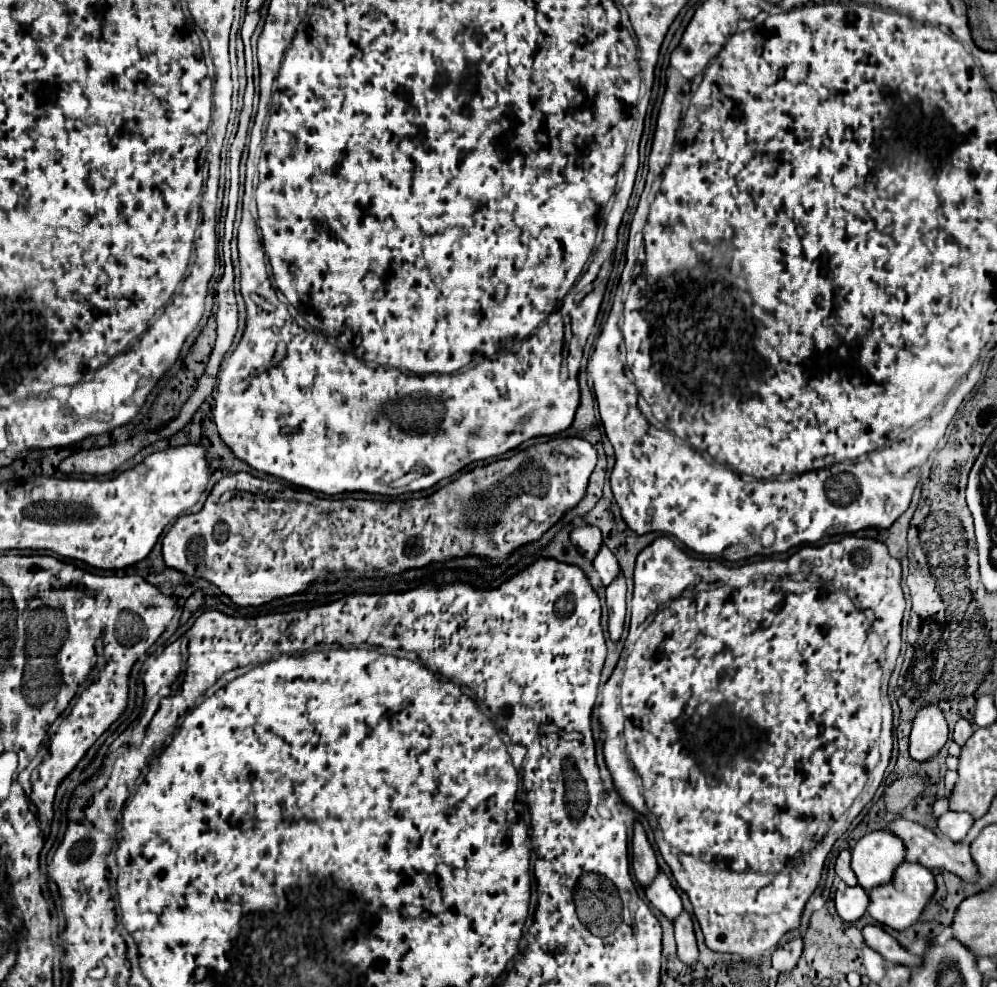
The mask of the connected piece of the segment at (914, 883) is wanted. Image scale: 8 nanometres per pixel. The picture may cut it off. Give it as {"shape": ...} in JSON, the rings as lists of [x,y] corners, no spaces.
{"shape":[[[903,863],[895,871],[895,877],[889,885],[881,885],[881,887],[871,889],[871,893],[869,893],[871,903],[869,903],[867,913],[881,925],[887,925],[887,927],[897,929],[897,931],[905,931],[913,923],[919,921],[925,907],[933,899],[935,889],[937,889],[937,885],[935,885],[933,873],[929,869],[925,869],[923,865],[917,865],[917,863]]]}

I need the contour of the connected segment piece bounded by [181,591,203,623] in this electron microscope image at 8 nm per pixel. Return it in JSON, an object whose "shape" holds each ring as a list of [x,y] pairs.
{"shape":[[[195,591],[187,601],[185,601],[185,605],[183,605],[183,615],[181,615],[181,623],[185,623],[195,611],[197,611],[197,607],[203,603],[203,593],[199,593],[199,591]]]}

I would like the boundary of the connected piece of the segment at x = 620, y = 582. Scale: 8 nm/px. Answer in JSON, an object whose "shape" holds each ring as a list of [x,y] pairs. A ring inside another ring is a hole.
{"shape":[[[623,571],[607,587],[607,607],[609,607],[609,635],[613,641],[621,637],[625,619],[625,577]]]}

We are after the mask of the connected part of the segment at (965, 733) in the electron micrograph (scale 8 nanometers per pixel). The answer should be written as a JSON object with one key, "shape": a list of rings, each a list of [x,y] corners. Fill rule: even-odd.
{"shape":[[[959,719],[959,721],[955,723],[953,741],[955,741],[957,745],[965,745],[965,741],[967,741],[971,735],[973,735],[973,727],[971,727],[971,723],[969,723],[967,719]]]}

